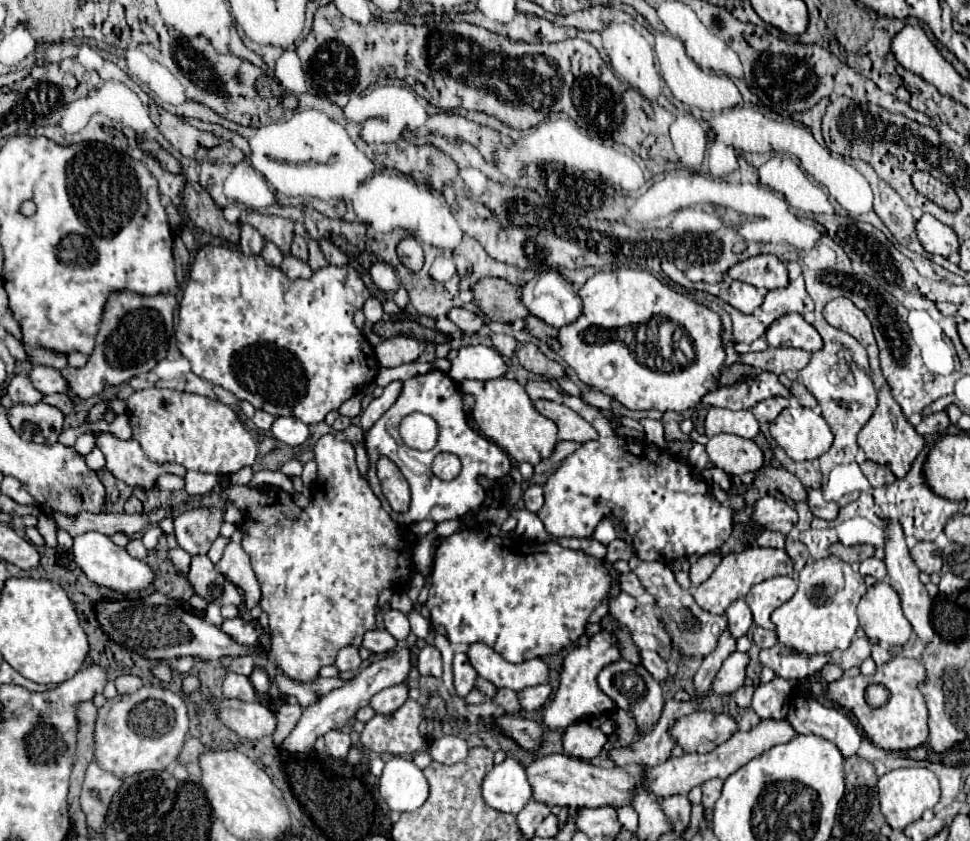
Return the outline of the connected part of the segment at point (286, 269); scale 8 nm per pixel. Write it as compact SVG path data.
M292 254L284 256L284 262L282 262L282 272L288 276L288 278L310 278L312 276L312 270L308 266L308 262L304 260L298 260L294 258Z

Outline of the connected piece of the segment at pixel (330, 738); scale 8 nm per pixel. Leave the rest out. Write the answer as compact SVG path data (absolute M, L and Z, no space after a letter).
M332 730L324 736L326 740L326 750L332 758L346 758L348 752L350 752L350 736L346 730Z

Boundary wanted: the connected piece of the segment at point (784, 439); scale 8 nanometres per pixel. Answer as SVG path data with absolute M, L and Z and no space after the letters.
M792 402L778 414L770 424L770 434L796 462L820 458L834 440L826 420L798 402Z

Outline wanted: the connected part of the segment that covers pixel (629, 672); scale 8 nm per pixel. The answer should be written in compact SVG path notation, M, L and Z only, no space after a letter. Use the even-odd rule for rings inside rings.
M618 660L610 666L606 666L600 674L598 674L598 686L604 694L608 694L618 708L624 708L638 726L638 734L646 736L650 734L652 726L658 724L662 708L664 708L664 698L662 698L662 688L658 682L654 682L652 674L644 668L644 666L634 666L626 660Z

